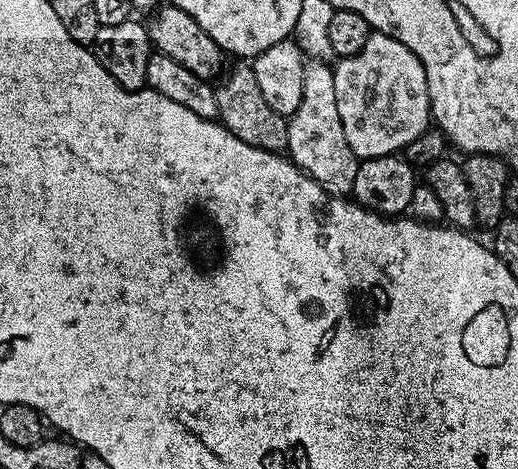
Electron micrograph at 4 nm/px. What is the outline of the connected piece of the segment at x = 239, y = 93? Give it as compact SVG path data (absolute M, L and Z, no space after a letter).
M238 62L234 69L227 71L217 81L214 93L218 107L218 120L236 138L256 146L260 150L268 150L279 154L286 152L288 146L288 120L287 117L276 114L272 106L264 98L260 85L256 83L256 74L253 67L246 62Z

